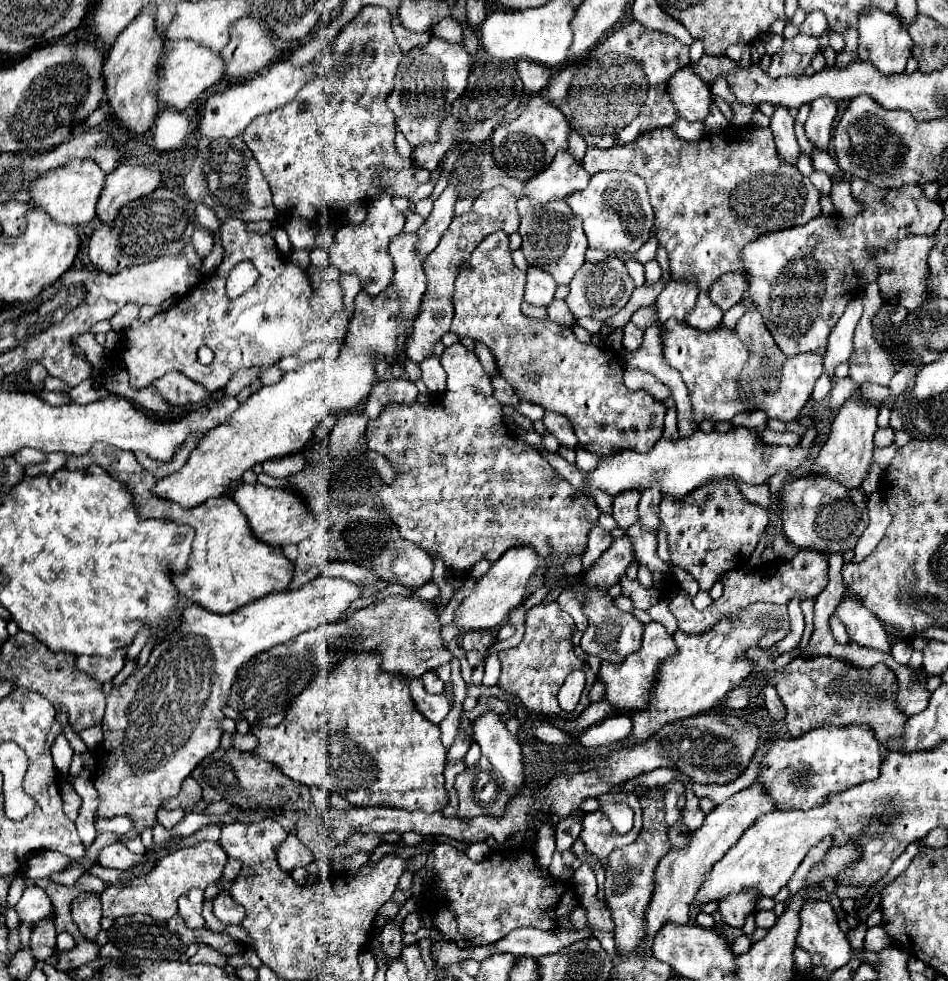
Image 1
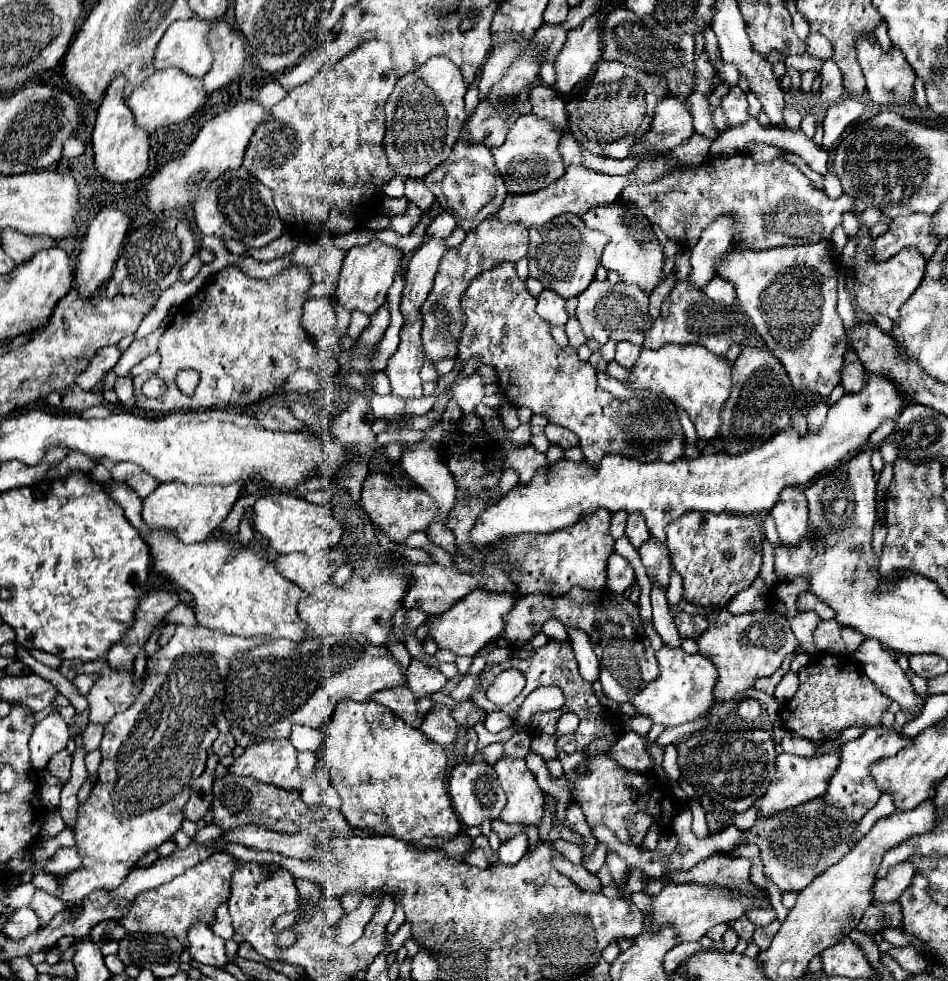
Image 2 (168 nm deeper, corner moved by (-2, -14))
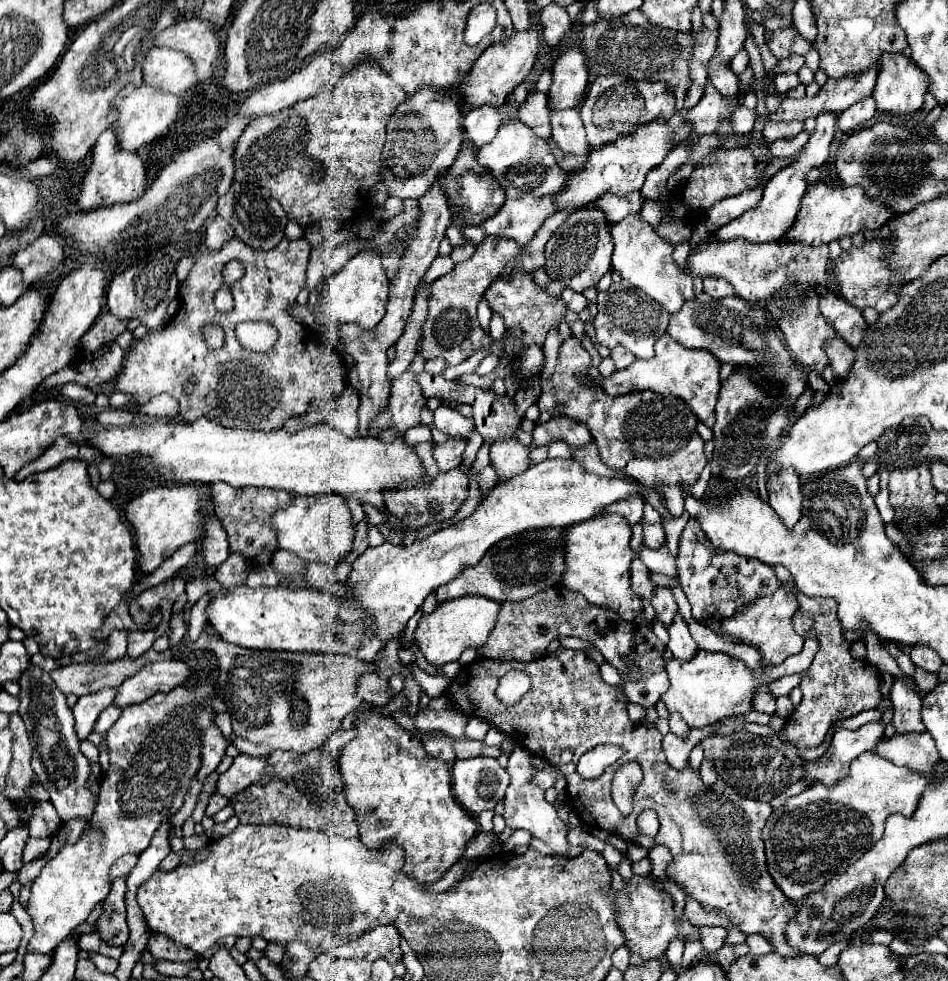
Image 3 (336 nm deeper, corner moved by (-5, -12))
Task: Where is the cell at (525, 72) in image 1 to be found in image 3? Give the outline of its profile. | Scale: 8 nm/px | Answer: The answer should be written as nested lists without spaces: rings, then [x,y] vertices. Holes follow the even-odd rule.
[[[551,109],[551,129],[551,139],[561,151],[571,155],[589,151],[579,109]]]

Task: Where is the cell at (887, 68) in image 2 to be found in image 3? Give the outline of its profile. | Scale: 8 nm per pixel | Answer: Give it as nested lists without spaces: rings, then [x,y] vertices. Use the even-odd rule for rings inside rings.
[[[883,53],[879,59],[873,99],[883,113],[911,113],[923,107],[929,77],[903,53]]]

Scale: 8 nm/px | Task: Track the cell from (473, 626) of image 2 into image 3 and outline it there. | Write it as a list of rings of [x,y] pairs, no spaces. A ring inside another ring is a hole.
[[[467,595],[467,597],[451,599],[451,601],[437,605],[437,609],[431,615],[423,615],[419,619],[419,625],[415,629],[415,641],[421,653],[425,655],[425,659],[441,667],[449,661],[457,661],[461,653],[469,647],[475,647],[475,649],[483,647],[487,643],[491,629],[495,627],[499,613],[501,613],[501,603],[491,601],[487,597]]]

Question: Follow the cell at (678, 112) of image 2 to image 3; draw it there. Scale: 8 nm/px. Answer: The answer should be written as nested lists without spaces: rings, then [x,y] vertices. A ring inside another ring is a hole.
[[[659,117],[647,125],[641,125],[633,135],[621,137],[615,143],[603,145],[599,149],[591,149],[587,165],[583,171],[569,175],[565,189],[561,195],[557,195],[555,205],[557,209],[567,209],[567,207],[583,207],[603,193],[613,193],[613,195],[627,195],[631,191],[639,191],[645,175],[649,169],[657,167],[663,163],[667,153],[673,149],[673,129],[669,127],[667,119]]]

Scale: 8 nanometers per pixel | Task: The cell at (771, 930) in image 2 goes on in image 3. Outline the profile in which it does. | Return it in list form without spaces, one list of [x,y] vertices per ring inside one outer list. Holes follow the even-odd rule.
[[[755,933],[755,935],[749,935],[747,941],[745,941],[751,949],[751,955],[765,955],[765,953],[771,953],[773,951],[773,945],[771,941],[767,941],[767,937]]]

